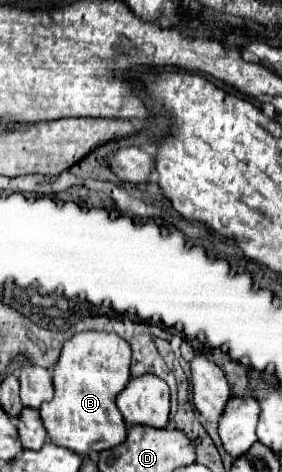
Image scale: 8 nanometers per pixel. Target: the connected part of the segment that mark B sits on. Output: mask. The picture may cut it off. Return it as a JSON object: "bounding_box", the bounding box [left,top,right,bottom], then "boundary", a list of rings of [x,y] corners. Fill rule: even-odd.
{"bounding_box":[39,331,131,455],"boundary":[[[83,331],[65,341],[53,371],[55,397],[39,409],[51,443],[79,455],[95,455],[125,441],[127,425],[115,407],[115,397],[129,381],[129,363],[131,347],[115,333]]]}

